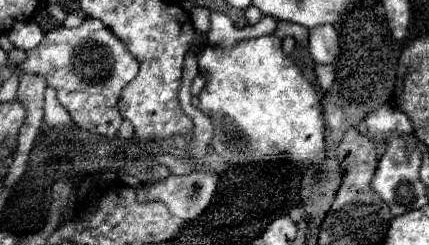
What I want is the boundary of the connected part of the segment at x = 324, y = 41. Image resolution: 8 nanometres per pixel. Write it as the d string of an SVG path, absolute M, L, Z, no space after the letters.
M320 25L310 31L308 49L310 49L310 55L316 63L332 63L336 59L340 45L332 43L332 35L336 35L332 31L334 31L332 25Z

